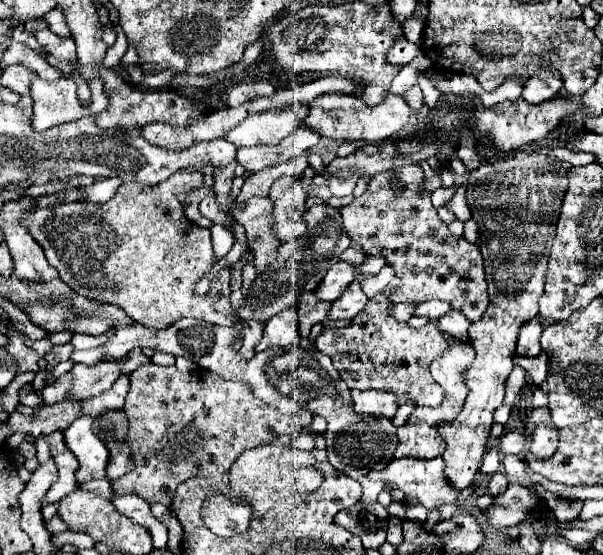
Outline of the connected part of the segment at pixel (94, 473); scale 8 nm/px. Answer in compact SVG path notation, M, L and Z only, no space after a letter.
M81 415L73 425L69 425L63 435L65 435L65 445L67 449L77 457L79 469L77 469L77 483L83 483L91 477L105 477L105 467L109 461L107 447L103 441L95 435L93 431L93 417L91 415Z

